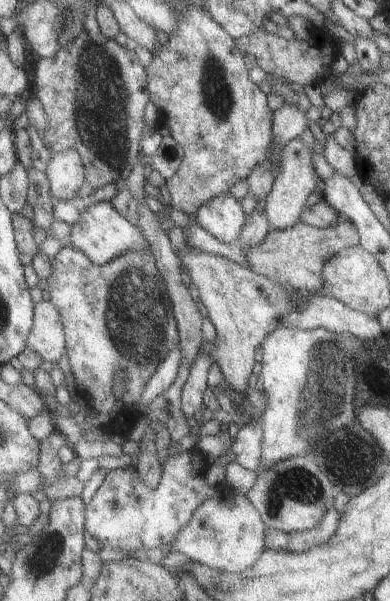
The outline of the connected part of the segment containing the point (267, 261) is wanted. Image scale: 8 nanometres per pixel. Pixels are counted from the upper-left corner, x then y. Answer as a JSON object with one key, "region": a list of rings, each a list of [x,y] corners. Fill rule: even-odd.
{"region":[[[340,216],[337,222],[323,228],[312,227],[297,221],[284,229],[271,229],[261,244],[246,250],[246,255],[250,267],[255,272],[296,291],[319,292],[325,284],[322,268],[338,252],[359,245],[360,236],[358,234],[359,232],[354,224],[347,218]]]}

